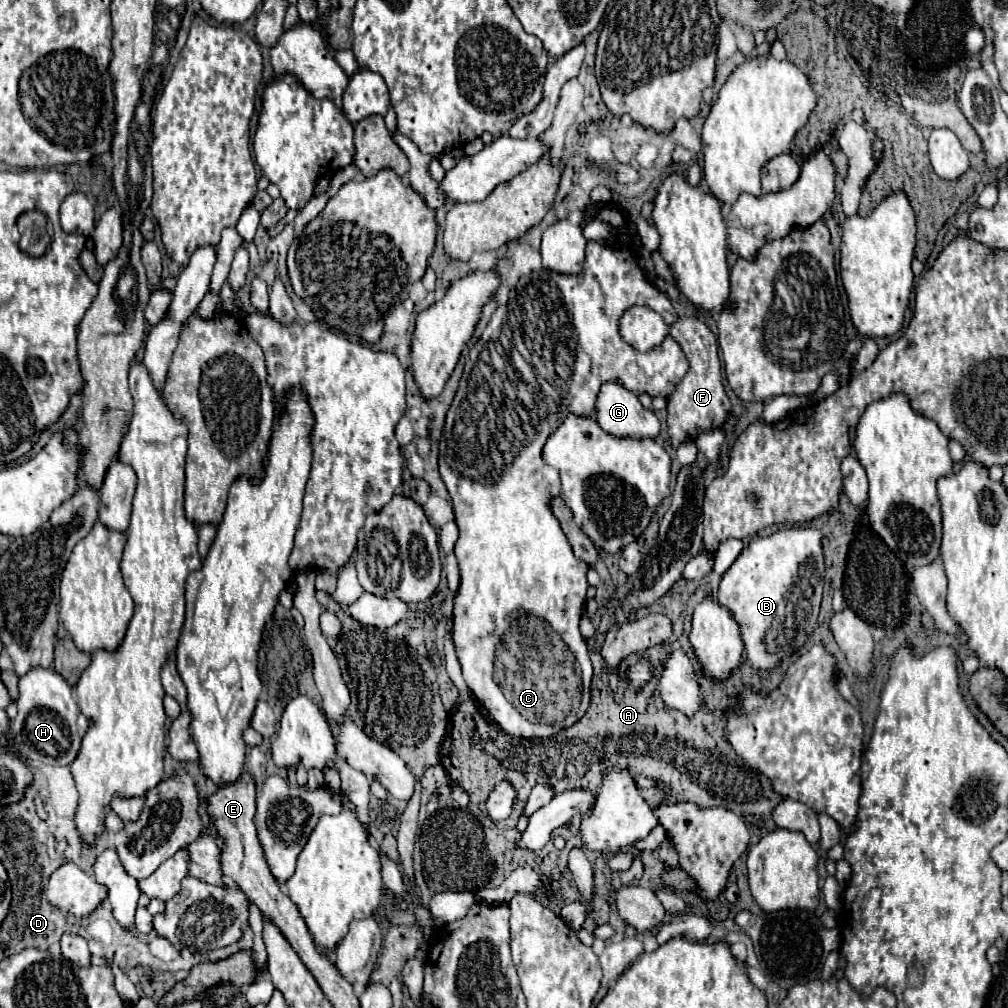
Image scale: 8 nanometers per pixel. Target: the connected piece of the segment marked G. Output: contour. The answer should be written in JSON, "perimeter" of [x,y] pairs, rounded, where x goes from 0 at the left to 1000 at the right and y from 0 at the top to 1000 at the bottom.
{"perimeter":[[[611,379],[599,381],[591,399],[591,419],[599,429],[613,435],[649,435],[655,429],[655,419],[647,407],[637,405],[631,391]]]}

